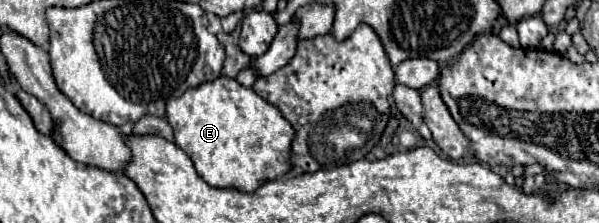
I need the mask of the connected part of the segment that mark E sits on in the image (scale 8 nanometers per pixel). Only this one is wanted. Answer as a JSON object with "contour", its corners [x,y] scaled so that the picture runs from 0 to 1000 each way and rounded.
{"contour":[[[364,341],[361,359],[341,368],[331,395],[317,395],[304,430],[287,439],[277,466],[277,538],[290,583],[294,655],[321,709],[327,771],[351,834],[424,861],[434,843],[434,825],[447,807],[461,807],[484,762],[484,637],[491,619],[491,583],[484,547],[471,529],[464,484],[457,484],[431,422],[424,422],[424,404],[407,395],[387,350]]]}

